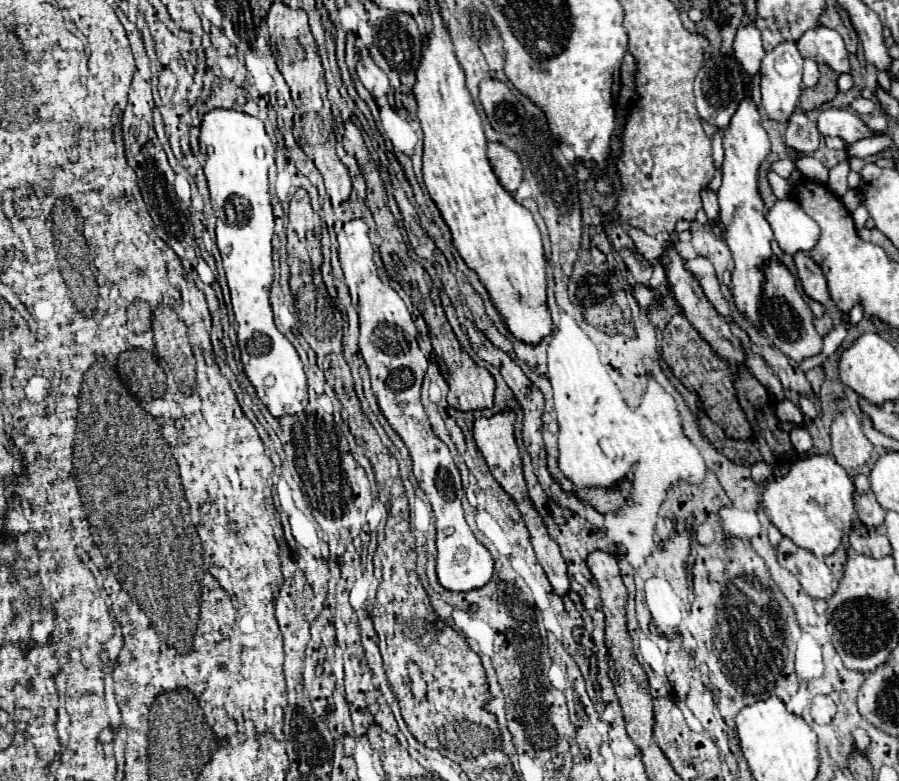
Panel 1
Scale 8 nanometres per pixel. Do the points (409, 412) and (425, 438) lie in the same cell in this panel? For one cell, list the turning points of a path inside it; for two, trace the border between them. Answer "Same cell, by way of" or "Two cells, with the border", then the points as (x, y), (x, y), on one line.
Same cell, by way of (420, 415)

